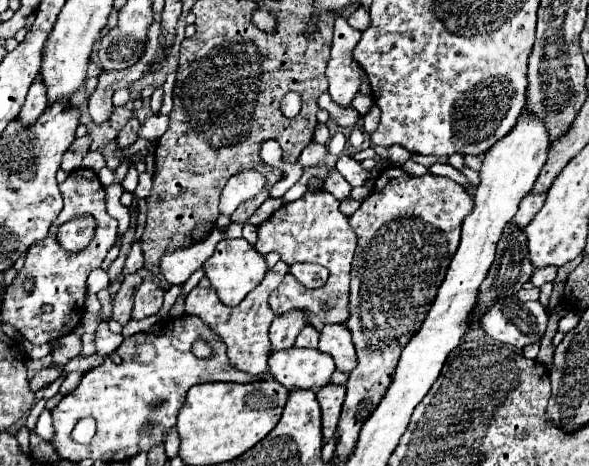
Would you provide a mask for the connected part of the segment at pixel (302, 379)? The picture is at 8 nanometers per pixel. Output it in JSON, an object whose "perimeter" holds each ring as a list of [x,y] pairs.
{"perimeter":[[[289,348],[273,352],[269,374],[287,390],[319,390],[331,382],[335,362],[329,354],[311,348]]]}

